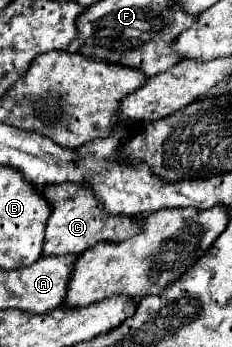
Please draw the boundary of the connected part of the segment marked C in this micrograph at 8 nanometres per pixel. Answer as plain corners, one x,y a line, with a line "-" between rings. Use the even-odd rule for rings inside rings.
62,182
62,184
44,184
42,195
52,206
52,216
48,218
46,226
46,240
44,240
44,256
64,256
64,254
82,254
86,248
96,246
104,240
126,240
142,230
142,217
126,218
126,216
114,216
106,214
102,202
94,198
96,194
90,190
90,186
74,184
74,182

